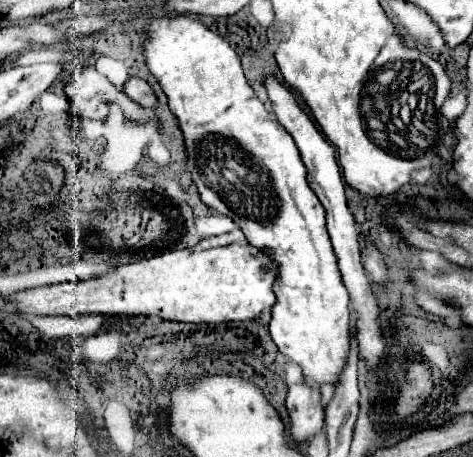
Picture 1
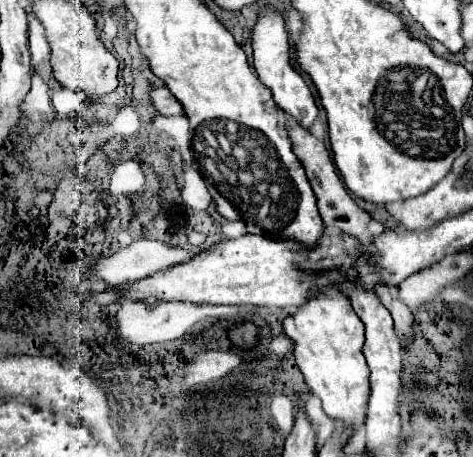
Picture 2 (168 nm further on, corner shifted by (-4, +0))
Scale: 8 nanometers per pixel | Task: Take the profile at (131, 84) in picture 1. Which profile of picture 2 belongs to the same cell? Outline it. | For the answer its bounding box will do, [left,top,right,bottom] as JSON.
[150,88,184,116]

